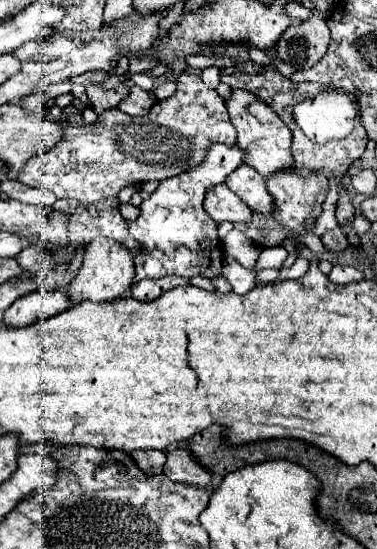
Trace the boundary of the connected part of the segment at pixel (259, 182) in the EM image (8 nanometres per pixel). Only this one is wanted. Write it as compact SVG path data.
M241 165L227 179L225 185L247 203L249 209L259 213L273 213L273 197L265 187L265 179L249 165Z

